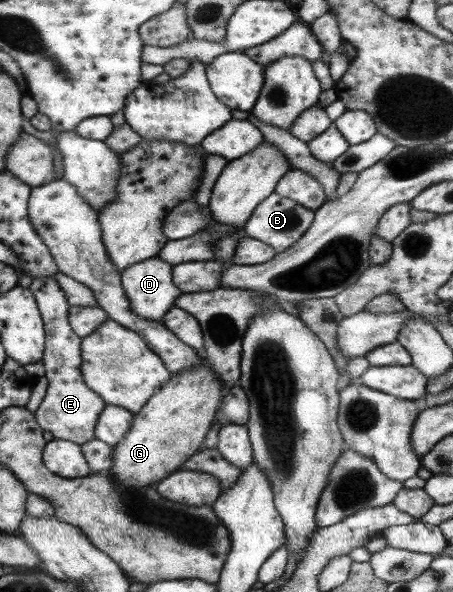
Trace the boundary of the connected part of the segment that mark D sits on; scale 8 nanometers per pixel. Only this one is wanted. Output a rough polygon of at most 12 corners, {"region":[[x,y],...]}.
{"region":[[158,256],[121,272],[130,308],[160,321],[183,292]]}

